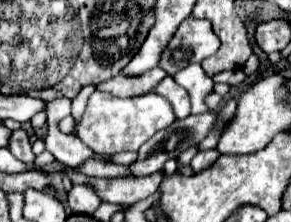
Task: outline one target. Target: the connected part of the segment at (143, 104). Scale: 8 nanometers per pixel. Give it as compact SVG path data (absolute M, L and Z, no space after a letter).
M96 90L88 98L82 122L78 126L78 138L94 152L118 154L126 150L138 150L150 136L154 136L158 130L168 128L174 120L176 114L172 112L172 104L152 92L138 98L116 98L112 94Z

